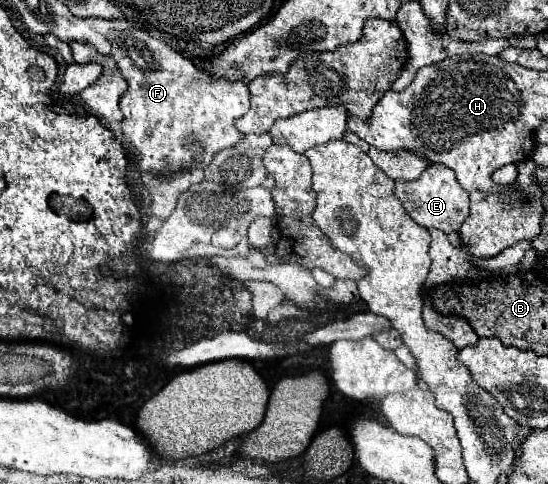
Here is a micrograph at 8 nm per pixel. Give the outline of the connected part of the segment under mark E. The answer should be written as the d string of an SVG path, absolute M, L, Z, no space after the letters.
M446 165L428 167L416 181L396 181L394 193L410 217L426 229L440 229L446 234L460 231L464 219L468 217L468 193L462 185L458 185L454 171Z

